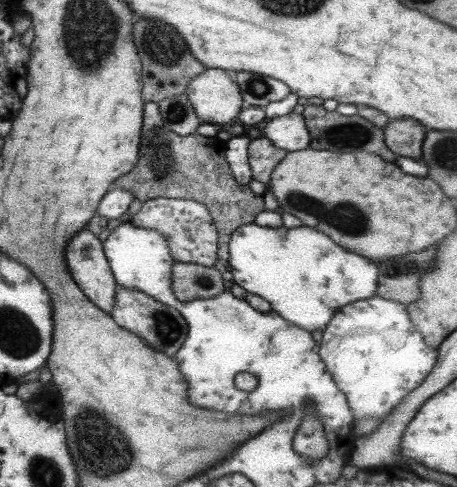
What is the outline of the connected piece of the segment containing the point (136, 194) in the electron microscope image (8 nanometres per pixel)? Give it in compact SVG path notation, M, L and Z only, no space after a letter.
M158 103L142 104L139 158L135 166L117 177L111 188L122 188L140 203L163 197L193 200L206 207L215 225L217 237L216 257L228 259L228 240L238 226L254 222L255 215L263 211L262 195L256 195L247 185L235 182L224 155L224 145L215 137L203 137L193 132L187 136L175 134L165 128L158 111Z

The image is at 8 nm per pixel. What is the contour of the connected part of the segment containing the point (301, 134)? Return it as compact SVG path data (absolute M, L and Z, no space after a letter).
M292 112L279 118L266 119L261 134L267 137L273 146L287 152L307 148L310 143L304 118Z

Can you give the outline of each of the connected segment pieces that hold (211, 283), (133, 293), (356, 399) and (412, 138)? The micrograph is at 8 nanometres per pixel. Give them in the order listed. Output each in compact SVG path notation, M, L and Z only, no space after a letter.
M174 262L171 273L172 294L180 302L189 302L196 299L211 300L224 291L223 279L215 267L205 267L198 264Z
M117 285L113 311L109 315L122 330L137 335L149 348L169 357L174 357L188 332L188 326L177 310L156 302L139 290L127 290L120 285Z
M383 298L354 301L339 308L321 334L318 356L345 395L354 420L384 420L435 366L438 350L426 345L409 322L405 305Z
M410 118L390 120L382 128L385 146L397 157L421 160L426 129Z

